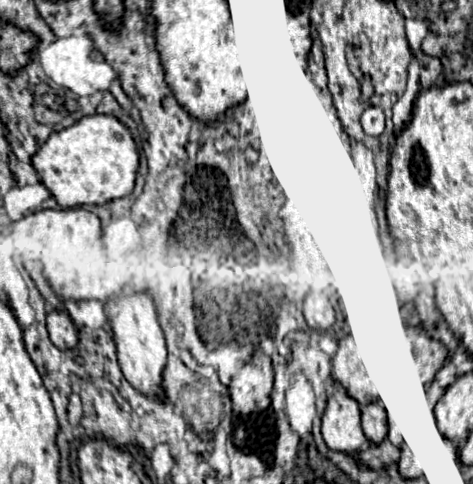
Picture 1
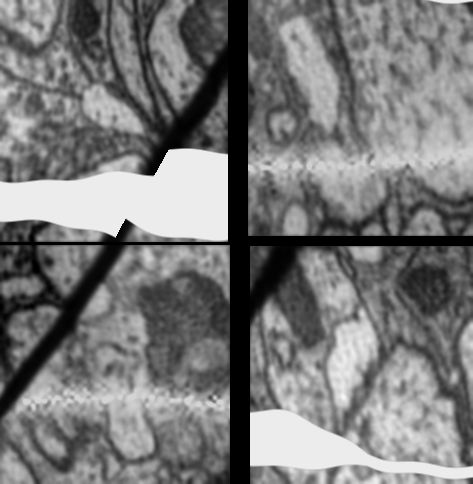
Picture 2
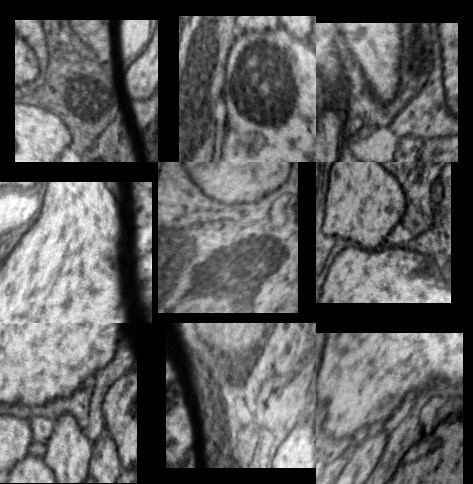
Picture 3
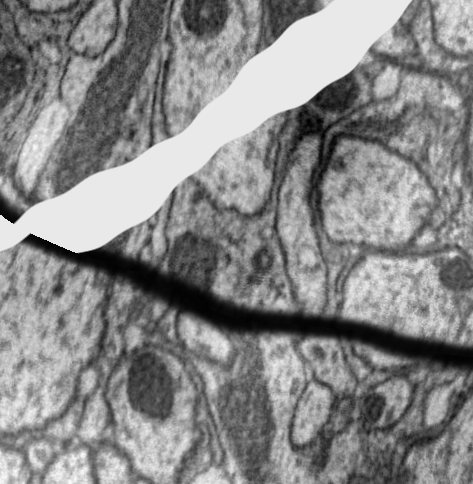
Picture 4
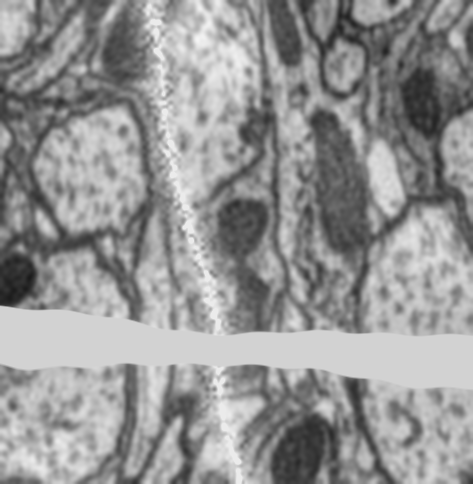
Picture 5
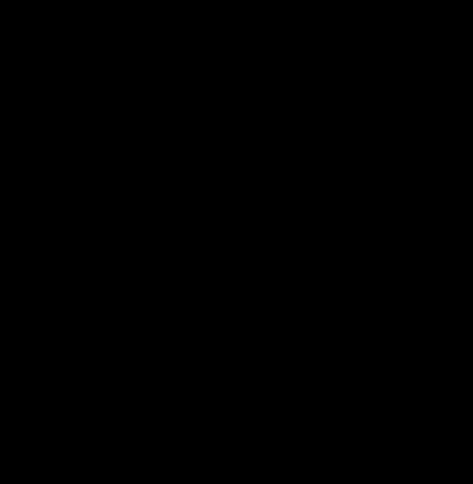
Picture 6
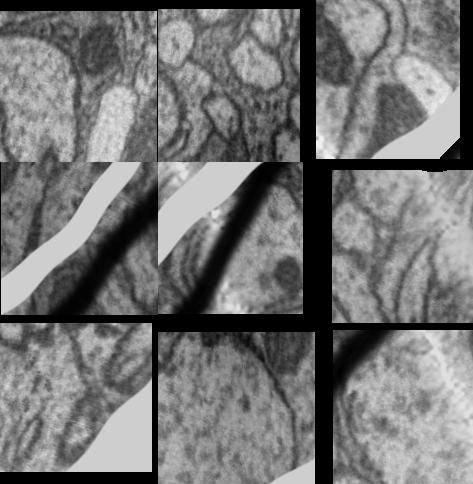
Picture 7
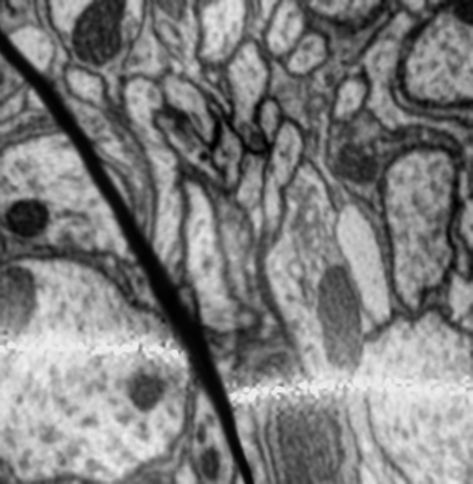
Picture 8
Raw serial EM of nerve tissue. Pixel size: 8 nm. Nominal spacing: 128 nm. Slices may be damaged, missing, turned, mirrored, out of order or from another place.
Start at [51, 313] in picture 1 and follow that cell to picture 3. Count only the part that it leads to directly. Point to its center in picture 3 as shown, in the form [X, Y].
[358, 471]

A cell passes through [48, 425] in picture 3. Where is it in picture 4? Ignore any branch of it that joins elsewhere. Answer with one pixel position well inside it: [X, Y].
[39, 452]

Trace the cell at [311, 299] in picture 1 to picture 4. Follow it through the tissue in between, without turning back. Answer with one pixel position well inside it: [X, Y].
[198, 333]

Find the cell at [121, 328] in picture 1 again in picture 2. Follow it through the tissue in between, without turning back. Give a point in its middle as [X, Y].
[128, 430]

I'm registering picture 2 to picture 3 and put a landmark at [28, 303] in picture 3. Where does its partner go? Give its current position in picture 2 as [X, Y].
[450, 63]

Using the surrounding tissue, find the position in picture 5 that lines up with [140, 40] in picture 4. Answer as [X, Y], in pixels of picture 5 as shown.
[293, 71]

